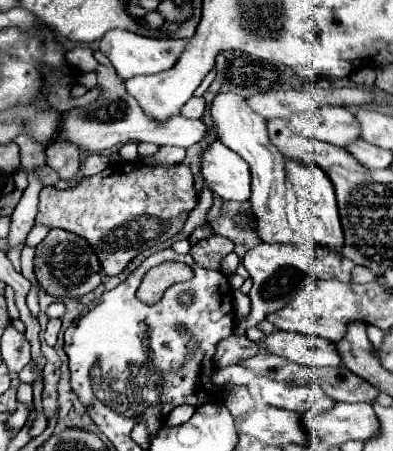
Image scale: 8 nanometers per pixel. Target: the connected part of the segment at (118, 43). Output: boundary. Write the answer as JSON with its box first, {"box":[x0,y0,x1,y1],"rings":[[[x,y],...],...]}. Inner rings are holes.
{"box":[99,29,187,79],"rings":[[[115,29],[109,31],[101,41],[99,41],[99,51],[111,61],[111,65],[115,67],[117,75],[121,79],[131,79],[135,75],[155,75],[159,71],[167,71],[171,69],[183,47],[187,45],[187,41],[179,41],[179,39],[149,39],[149,37],[141,37],[123,29]]]}

